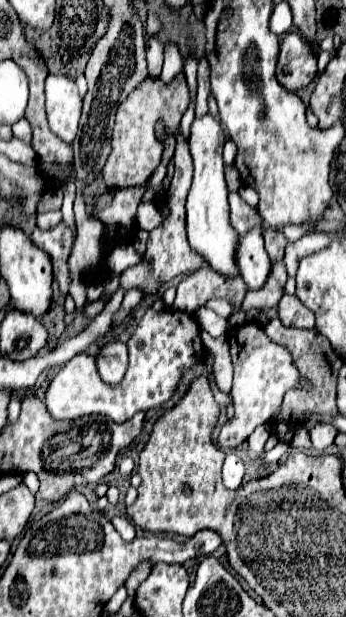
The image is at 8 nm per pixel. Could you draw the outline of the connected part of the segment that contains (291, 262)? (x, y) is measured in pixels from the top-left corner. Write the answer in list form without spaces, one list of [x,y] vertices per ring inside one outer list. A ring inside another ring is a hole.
[[[308,233],[304,237],[300,237],[298,241],[292,241],[286,245],[286,255],[284,255],[284,263],[286,269],[290,273],[290,277],[296,275],[298,271],[298,263],[304,255],[312,255],[316,251],[322,251],[330,245],[330,237],[328,233]],[[290,247],[290,249],[288,249]]]

